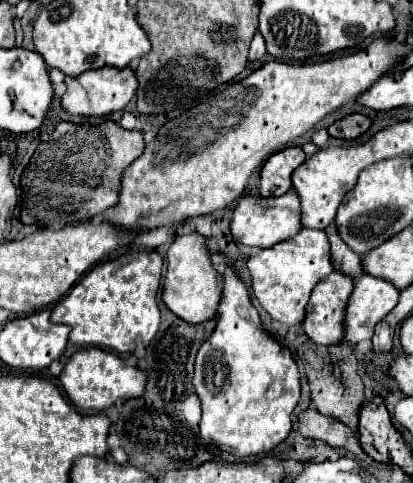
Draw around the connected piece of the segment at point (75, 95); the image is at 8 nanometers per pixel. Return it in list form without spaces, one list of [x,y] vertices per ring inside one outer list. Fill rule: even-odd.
[[[131,67],[129,69],[91,69],[81,73],[79,77],[67,77],[65,85],[67,85],[67,91],[61,97],[61,107],[69,115],[101,117],[101,115],[121,111],[131,101],[137,89],[137,79]]]

